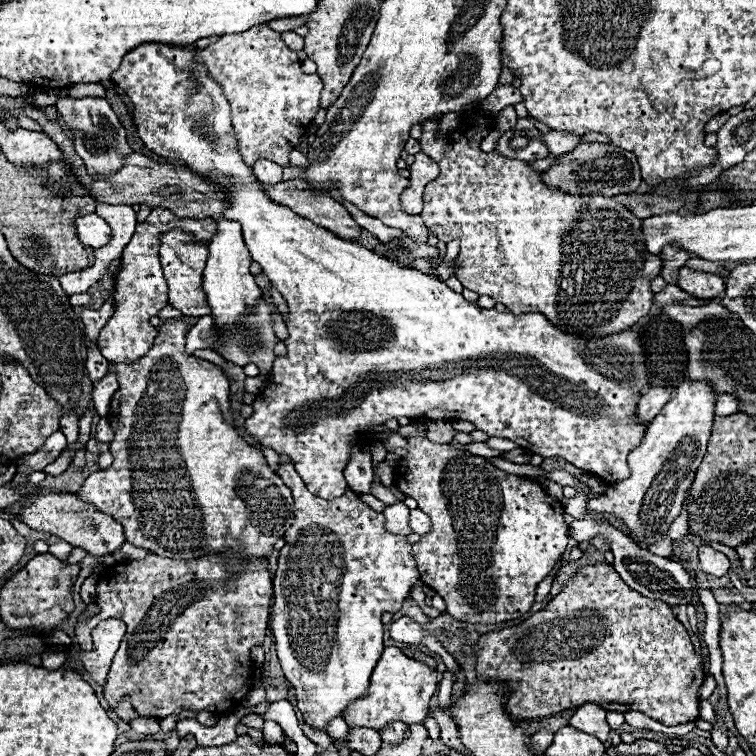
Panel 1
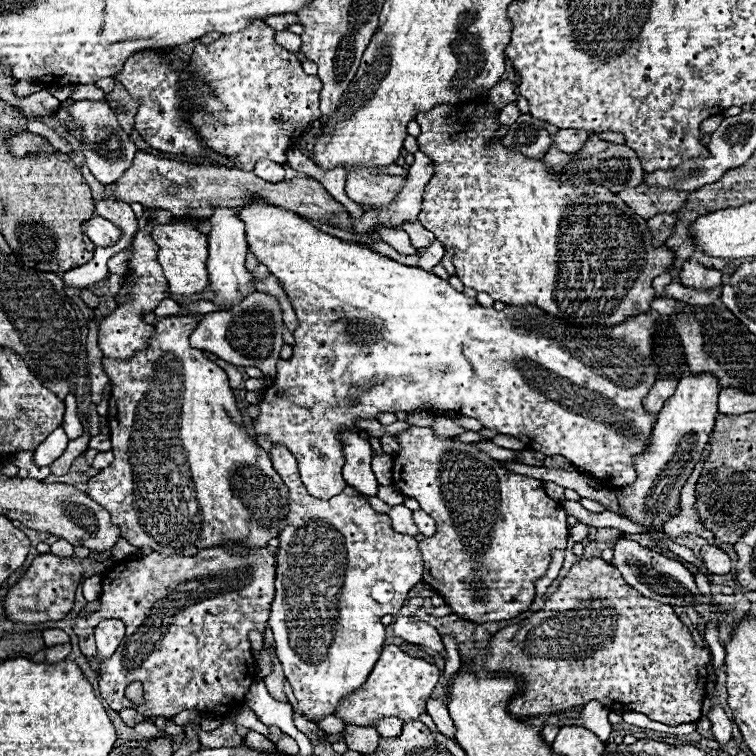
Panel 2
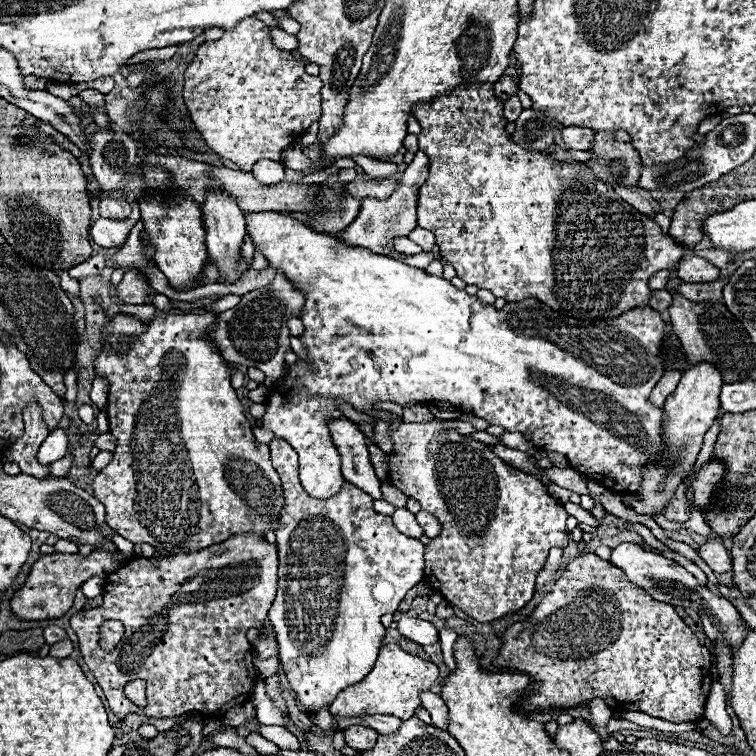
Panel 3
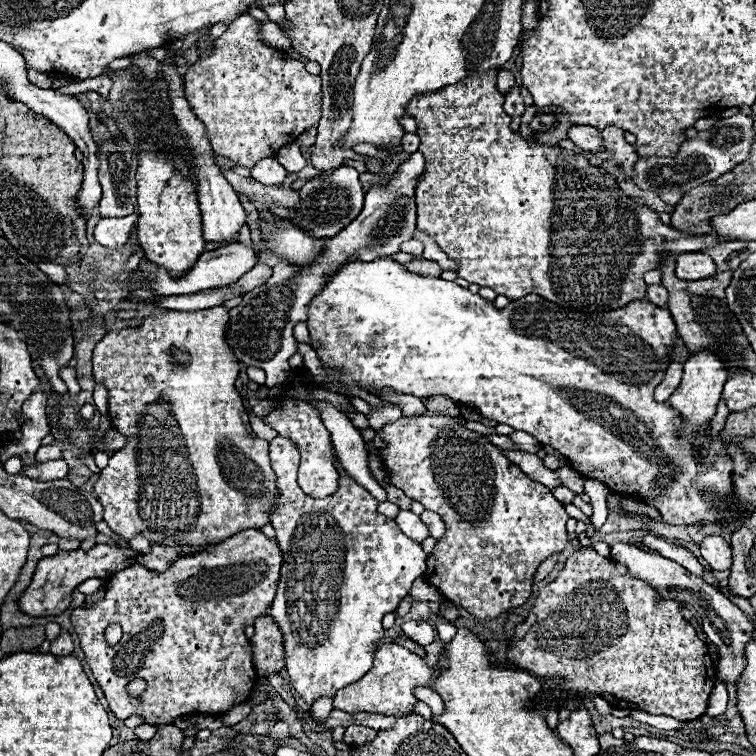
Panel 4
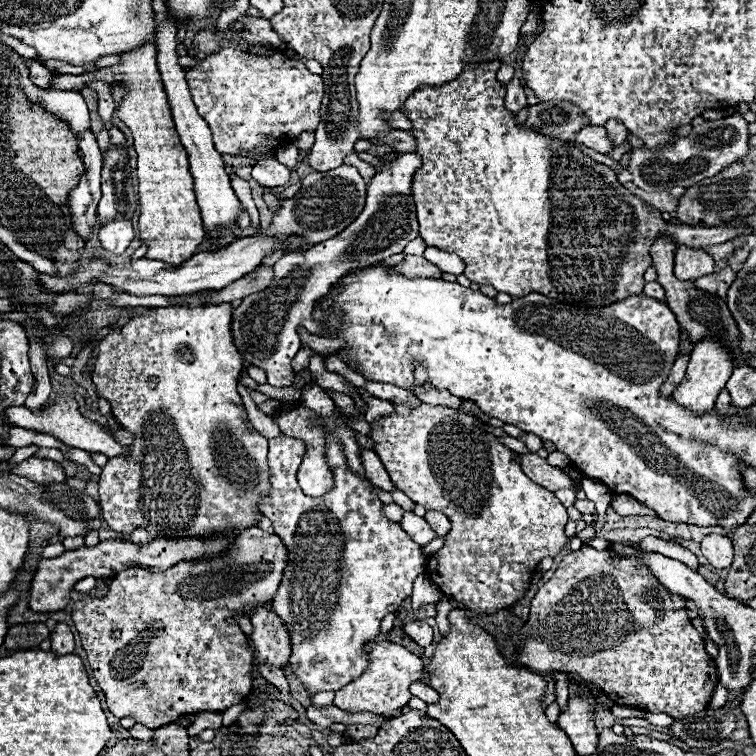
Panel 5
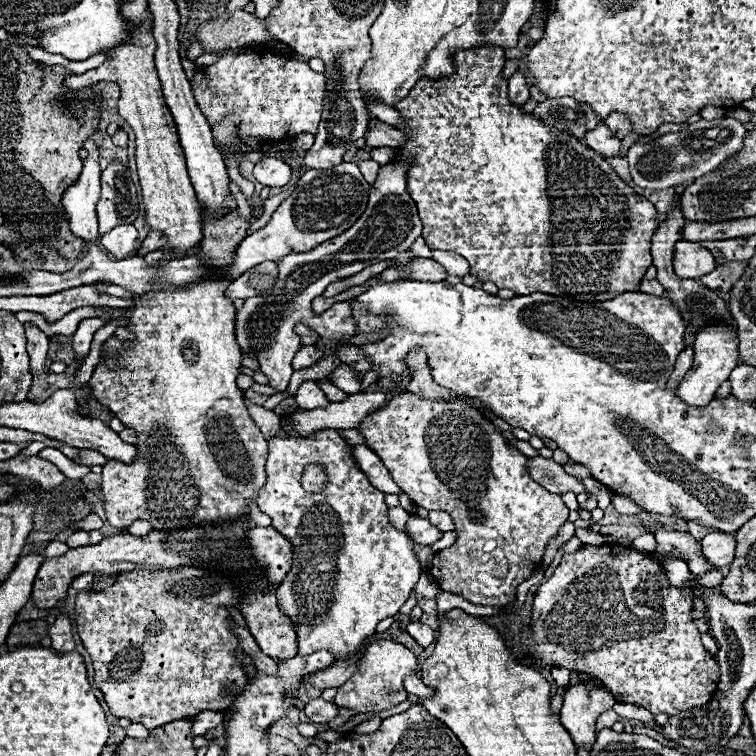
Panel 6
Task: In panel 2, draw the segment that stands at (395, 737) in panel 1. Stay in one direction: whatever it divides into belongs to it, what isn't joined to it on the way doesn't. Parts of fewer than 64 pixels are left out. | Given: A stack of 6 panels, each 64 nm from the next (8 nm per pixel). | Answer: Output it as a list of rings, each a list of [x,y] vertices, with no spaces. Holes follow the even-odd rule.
[[[382,718],[382,720],[376,720],[374,722],[374,728],[380,732],[382,738],[394,738],[394,736],[400,736],[402,732],[402,720],[394,720],[394,718]]]

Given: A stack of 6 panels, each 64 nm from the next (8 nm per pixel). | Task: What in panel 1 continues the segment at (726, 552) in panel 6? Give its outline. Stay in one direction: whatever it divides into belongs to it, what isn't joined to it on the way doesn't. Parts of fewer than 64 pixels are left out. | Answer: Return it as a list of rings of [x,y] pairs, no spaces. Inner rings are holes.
[[[704,544],[704,546],[698,548],[698,560],[700,560],[700,564],[702,564],[702,572],[706,572],[706,574],[712,574],[712,576],[716,576],[716,578],[728,574],[730,562],[728,562],[726,554],[714,550],[714,548],[708,546],[708,544]]]

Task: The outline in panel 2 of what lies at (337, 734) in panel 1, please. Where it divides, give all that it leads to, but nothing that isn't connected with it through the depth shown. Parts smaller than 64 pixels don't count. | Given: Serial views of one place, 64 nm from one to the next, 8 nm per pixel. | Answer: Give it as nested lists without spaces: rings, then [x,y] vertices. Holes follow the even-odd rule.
[[[326,716],[326,718],[322,718],[322,720],[318,722],[318,726],[320,726],[324,732],[328,732],[328,734],[342,734],[346,724],[344,724],[342,720],[338,720],[336,716]]]

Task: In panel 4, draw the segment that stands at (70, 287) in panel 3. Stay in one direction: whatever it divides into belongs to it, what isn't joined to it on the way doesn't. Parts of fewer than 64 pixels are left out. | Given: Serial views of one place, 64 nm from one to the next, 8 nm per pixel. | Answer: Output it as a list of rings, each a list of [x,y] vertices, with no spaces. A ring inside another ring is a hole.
[[[39,262],[37,266],[51,278],[52,282],[58,285],[68,285],[68,276],[64,267],[50,262]]]

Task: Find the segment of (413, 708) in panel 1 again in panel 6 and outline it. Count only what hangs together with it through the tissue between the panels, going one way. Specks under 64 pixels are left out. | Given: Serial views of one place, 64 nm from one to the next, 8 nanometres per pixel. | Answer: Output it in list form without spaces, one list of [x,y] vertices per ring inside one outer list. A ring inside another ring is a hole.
[[[376,640],[366,650],[362,652],[358,660],[358,670],[354,676],[348,678],[342,688],[338,688],[334,704],[352,708],[356,712],[382,712],[392,706],[398,706],[408,698],[408,692],[402,688],[402,680],[406,676],[416,676],[418,674],[418,664],[416,656],[404,646],[394,640]]]

